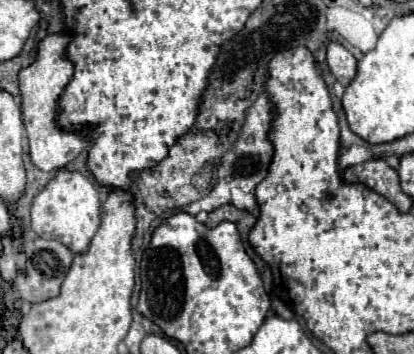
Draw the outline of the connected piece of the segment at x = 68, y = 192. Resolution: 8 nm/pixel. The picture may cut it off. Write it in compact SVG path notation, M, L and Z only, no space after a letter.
M59 170L55 178L43 188L43 192L39 192L33 200L31 226L37 236L59 240L71 250L71 254L83 254L101 226L101 194L87 176L79 172Z

